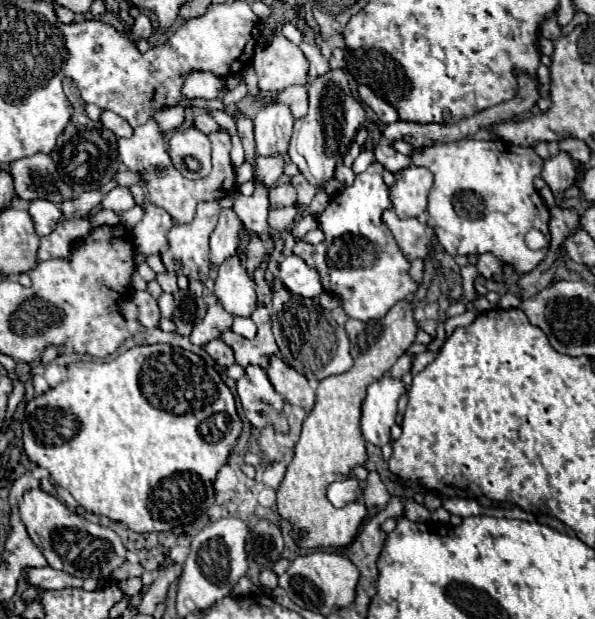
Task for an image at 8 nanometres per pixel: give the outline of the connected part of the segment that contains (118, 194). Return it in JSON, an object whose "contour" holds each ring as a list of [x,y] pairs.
{"contour":[[[116,187],[116,189],[112,189],[112,191],[102,199],[102,203],[100,203],[102,209],[114,211],[114,213],[118,213],[118,215],[126,213],[126,211],[132,209],[134,205],[136,205],[136,203],[134,203],[134,197],[132,197],[130,189],[126,189],[126,187]]]}

